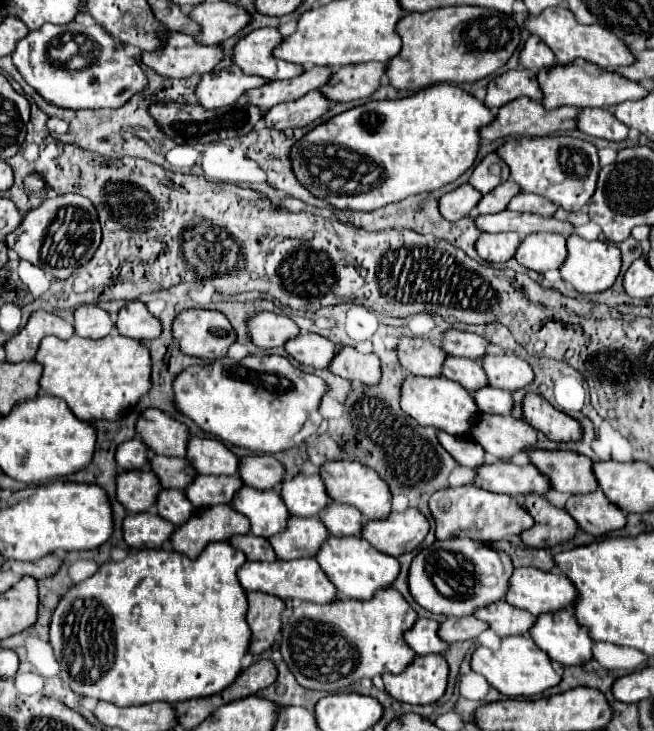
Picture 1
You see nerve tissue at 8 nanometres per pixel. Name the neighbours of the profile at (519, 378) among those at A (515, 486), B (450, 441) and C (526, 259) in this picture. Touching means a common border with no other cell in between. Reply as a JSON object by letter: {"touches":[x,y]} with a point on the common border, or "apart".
{"A":"apart","B":"apart","C":"apart"}

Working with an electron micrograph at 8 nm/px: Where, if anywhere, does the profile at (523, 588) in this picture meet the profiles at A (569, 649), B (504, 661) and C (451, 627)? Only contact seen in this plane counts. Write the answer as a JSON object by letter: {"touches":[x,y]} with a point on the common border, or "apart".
{"A":{"touches":[553,611]},"B":"apart","C":"apart"}

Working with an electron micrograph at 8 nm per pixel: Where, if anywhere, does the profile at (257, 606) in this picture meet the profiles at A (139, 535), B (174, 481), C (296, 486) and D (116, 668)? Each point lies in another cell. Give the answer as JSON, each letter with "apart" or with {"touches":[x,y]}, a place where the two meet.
{"A":"apart","B":"apart","C":"apart","D":{"touches":[247,623]}}

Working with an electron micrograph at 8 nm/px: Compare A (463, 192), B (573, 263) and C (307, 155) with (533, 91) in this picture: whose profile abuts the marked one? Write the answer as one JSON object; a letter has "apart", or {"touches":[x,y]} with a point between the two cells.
{"A":"apart","B":"apart","C":{"touches":[488,107]}}

